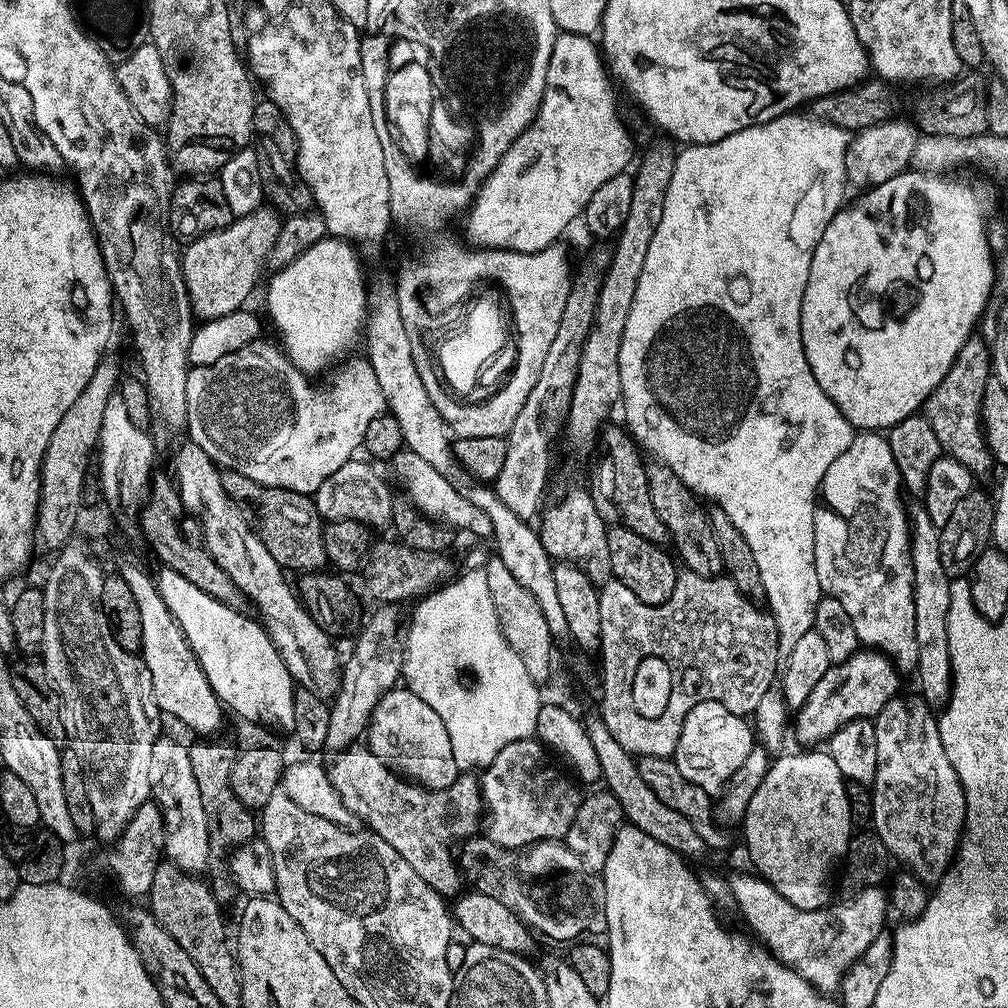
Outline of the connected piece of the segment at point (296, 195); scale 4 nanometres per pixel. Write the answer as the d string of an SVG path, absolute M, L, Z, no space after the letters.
M257 99L252 130L265 201L285 217L313 211L312 191L310 186L306 186L306 182L300 177L299 168L296 167L298 142L294 130L290 130L290 122L286 122L286 114L282 114L282 110L278 110L272 100Z

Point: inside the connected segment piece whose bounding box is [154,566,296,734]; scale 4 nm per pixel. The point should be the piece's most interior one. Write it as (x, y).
(242, 665)

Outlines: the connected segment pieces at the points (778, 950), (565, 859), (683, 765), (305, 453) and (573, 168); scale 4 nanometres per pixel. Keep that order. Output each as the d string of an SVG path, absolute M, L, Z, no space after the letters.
M740 872L736 877L732 876L729 879L730 890L737 900L737 913L740 916L744 915L744 920L748 923L749 928L747 931L763 944L781 964L792 968L803 980L813 984L817 992L835 993L848 968L859 959L874 938L880 932L885 931L884 919L890 916L890 909L888 893L883 887L861 888L855 894L849 895L852 897L842 901L841 904L832 902L823 908L798 910L798 906L786 902L786 898L782 898L782 894L778 894L778 890L774 890L774 886L770 886L765 880L760 879L759 875L748 872Z
M469 838L459 848L458 867L463 879L469 880L475 891L501 902L533 933L565 944L592 938L596 946L607 949L604 879L578 866L567 843L544 840L516 851L500 848L487 838Z
M700 701L682 722L674 759L678 770L682 770L682 778L694 782L694 786L702 786L710 794L719 794L738 766L746 762L746 754L750 754L753 746L754 728L745 717L726 710L722 702Z
M260 343L242 346L210 366L189 367L186 378L187 435L202 446L221 469L254 478L254 482L267 488L315 494L334 470L346 466L346 462L357 455L364 443L366 426L370 426L374 418L385 415L382 386L378 386L378 378L366 358L350 358L339 365L340 372L331 373L332 381L325 386L324 393L315 392L308 385L309 377L299 372L275 343Z
M561 31L559 35L556 37L556 41L554 42L554 50L550 54L550 62L548 63L548 69L546 70L546 90L542 94L542 102L540 103L540 110L536 113L535 118L532 120L532 125L528 127L524 131L519 138L516 139L512 143L511 146L508 147L506 150L506 154L502 154L502 158L498 162L498 166L494 166L494 170L489 174L486 179L484 179L484 183L480 186L480 191L476 193L475 200L472 201L470 207L467 209L466 217L468 216L468 221L465 222L464 228L468 231L468 240L467 243L469 245L475 246L476 248L503 248L505 252L511 252L513 254L517 252L537 252L538 250L542 250L543 248L549 248L551 244L557 243L561 239L560 235L563 234L564 231L567 230L568 227L571 226L572 223L579 221L581 217L584 215L584 207L586 206L586 202L590 202L590 197L594 195L594 193L598 190L598 186L603 186L608 179L614 178L614 174L618 174L619 172L625 171L629 166L633 163L632 160L632 136L630 133L624 129L624 124L620 121L620 116L616 113L616 96L612 93L613 85L610 83L610 77L606 71L606 65L602 59L602 53L598 47L597 41L595 39L586 37L586 36L579 36L576 33L568 33Z

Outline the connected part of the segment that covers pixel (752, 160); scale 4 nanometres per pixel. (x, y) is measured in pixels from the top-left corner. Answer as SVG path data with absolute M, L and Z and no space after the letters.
M811 114L800 115L779 116L765 124L738 130L738 134L730 134L718 142L689 144L677 151L674 178L670 178L670 190L666 190L662 222L658 222L650 250L646 250L646 262L642 265L642 274L638 274L638 290L634 290L634 300L630 302L630 312L626 318L626 330L622 334L622 352L618 354L618 366L622 374L620 394L624 408L623 423L627 431L647 455L649 452L659 463L670 466L670 470L674 470L674 474L678 474L680 481L697 497L721 507L741 531L742 537L746 538L747 545L754 552L762 585L765 586L767 611L776 619L780 655L784 658L788 657L790 650L794 650L798 638L814 628L814 614L822 595L818 570L814 566L814 514L818 507L818 493L826 470L830 470L830 462L844 453L854 435L851 422L842 414L842 410L838 410L822 386L818 386L818 378L814 378L814 370L810 370L810 362L806 362L800 325L802 294L806 294L806 278L810 278L814 249L830 218L834 218L834 214L846 204L844 159L850 134L846 129L825 120L817 120Z

